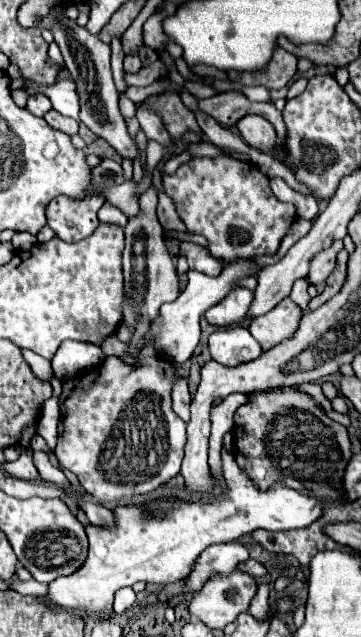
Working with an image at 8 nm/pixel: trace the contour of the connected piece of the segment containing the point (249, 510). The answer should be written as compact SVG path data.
M223 450L223 476L227 482L227 490L217 498L187 502L177 498L161 498L151 500L145 504L135 506L115 506L115 528L101 528L95 524L87 524L85 532L89 536L89 556L87 562L75 572L73 576L53 580L49 584L49 600L57 606L63 606L67 610L83 610L87 614L93 614L93 620L97 616L109 616L113 612L115 590L123 586L133 586L135 582L155 582L155 584L169 584L179 582L189 576L193 570L195 560L199 554L209 546L217 542L231 542L241 536L247 536L259 528L263 530L291 530L291 528L305 528L313 524L323 514L323 504L315 496L307 496L303 492L297 492L281 482L273 484L265 492L257 488L257 484L237 466L235 458Z

